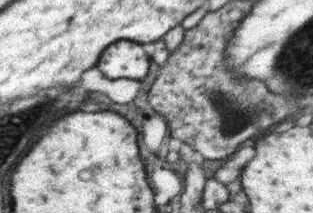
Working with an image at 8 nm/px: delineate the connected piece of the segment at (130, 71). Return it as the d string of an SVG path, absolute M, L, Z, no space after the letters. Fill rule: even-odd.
M120 40L110 45L100 61L98 69L108 77L108 79L142 79L148 73L150 59L142 48L142 44L130 40Z

